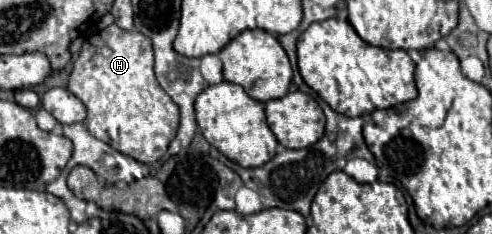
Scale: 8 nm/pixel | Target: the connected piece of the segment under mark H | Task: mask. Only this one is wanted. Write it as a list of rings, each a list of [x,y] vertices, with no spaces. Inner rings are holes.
[[[117,24],[89,36],[81,48],[79,58],[73,64],[73,72],[69,76],[69,92],[73,92],[87,108],[87,130],[101,142],[113,146],[121,154],[135,158],[137,162],[157,162],[165,152],[169,142],[175,138],[179,126],[179,108],[167,96],[167,92],[159,86],[153,74],[153,50],[151,40],[135,30],[123,30]]]

